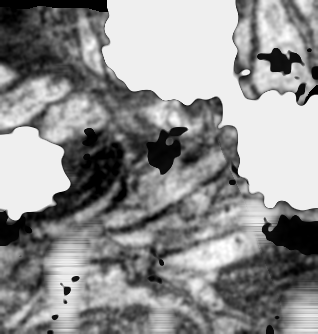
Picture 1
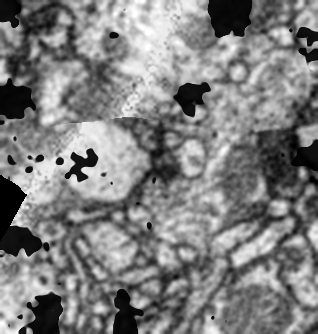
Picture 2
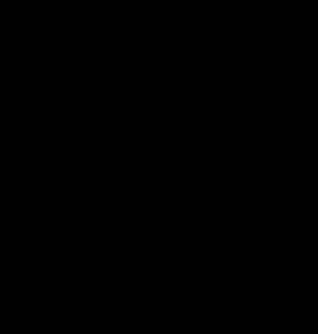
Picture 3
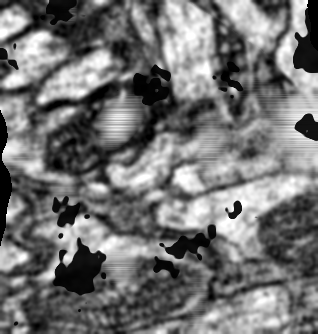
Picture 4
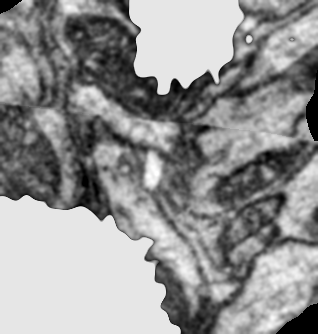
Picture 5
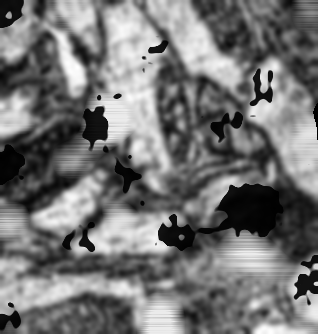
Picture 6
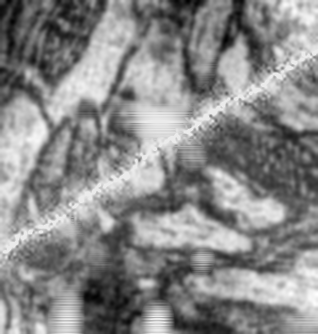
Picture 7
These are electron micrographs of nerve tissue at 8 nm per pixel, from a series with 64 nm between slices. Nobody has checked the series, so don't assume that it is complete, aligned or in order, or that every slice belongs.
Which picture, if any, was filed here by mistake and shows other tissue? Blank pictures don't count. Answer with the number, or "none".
2

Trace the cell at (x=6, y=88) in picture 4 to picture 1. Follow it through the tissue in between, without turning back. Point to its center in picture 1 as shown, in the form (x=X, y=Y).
(x=14, y=109)

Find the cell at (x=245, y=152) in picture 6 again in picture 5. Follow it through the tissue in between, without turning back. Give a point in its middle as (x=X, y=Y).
(x=239, y=256)

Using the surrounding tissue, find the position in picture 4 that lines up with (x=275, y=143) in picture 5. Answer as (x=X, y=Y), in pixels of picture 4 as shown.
(x=213, y=56)

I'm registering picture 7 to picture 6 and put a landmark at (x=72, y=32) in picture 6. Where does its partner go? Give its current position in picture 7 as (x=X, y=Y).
(x=221, y=32)

